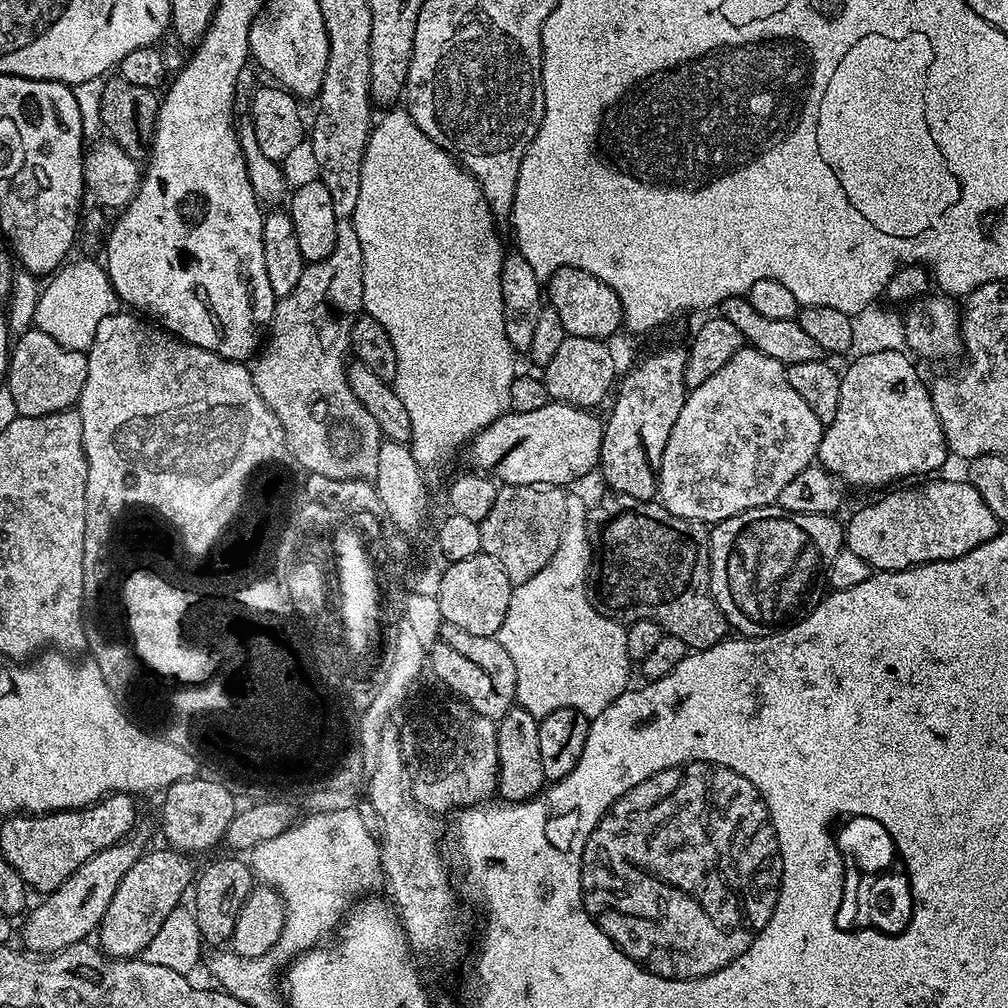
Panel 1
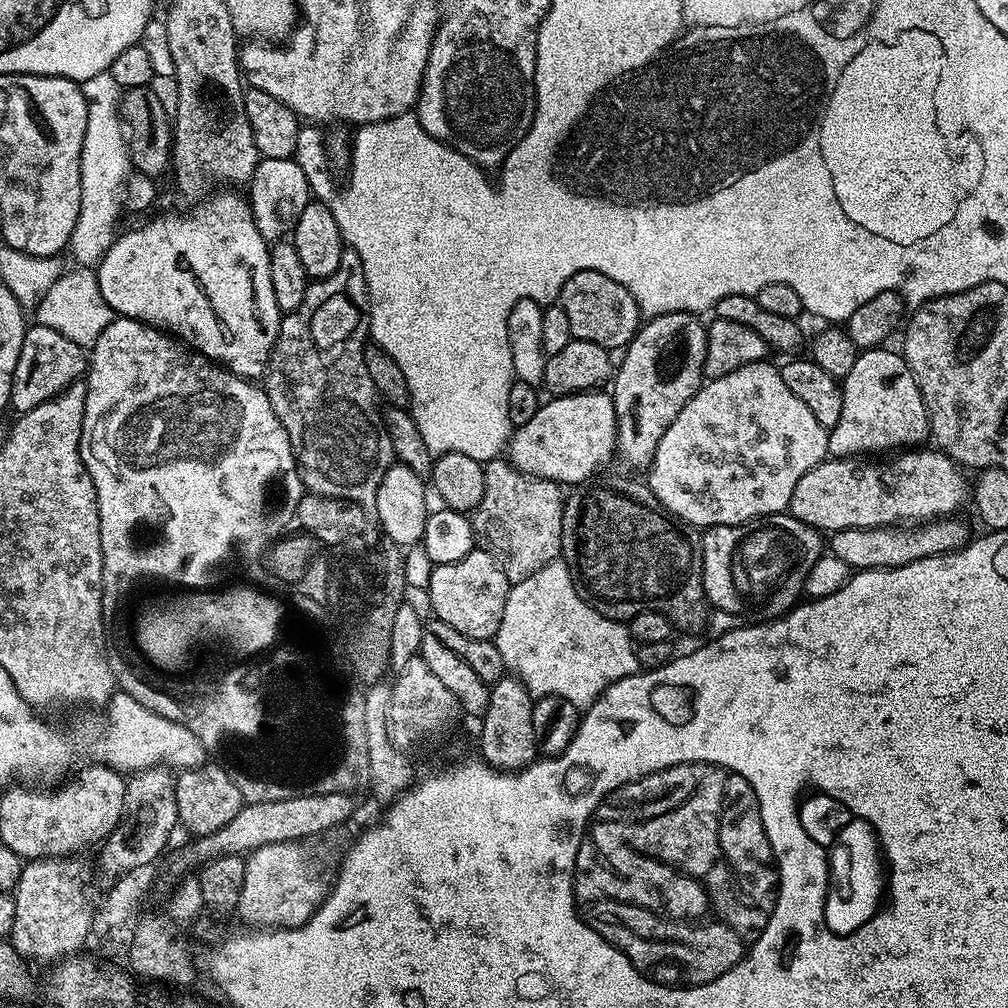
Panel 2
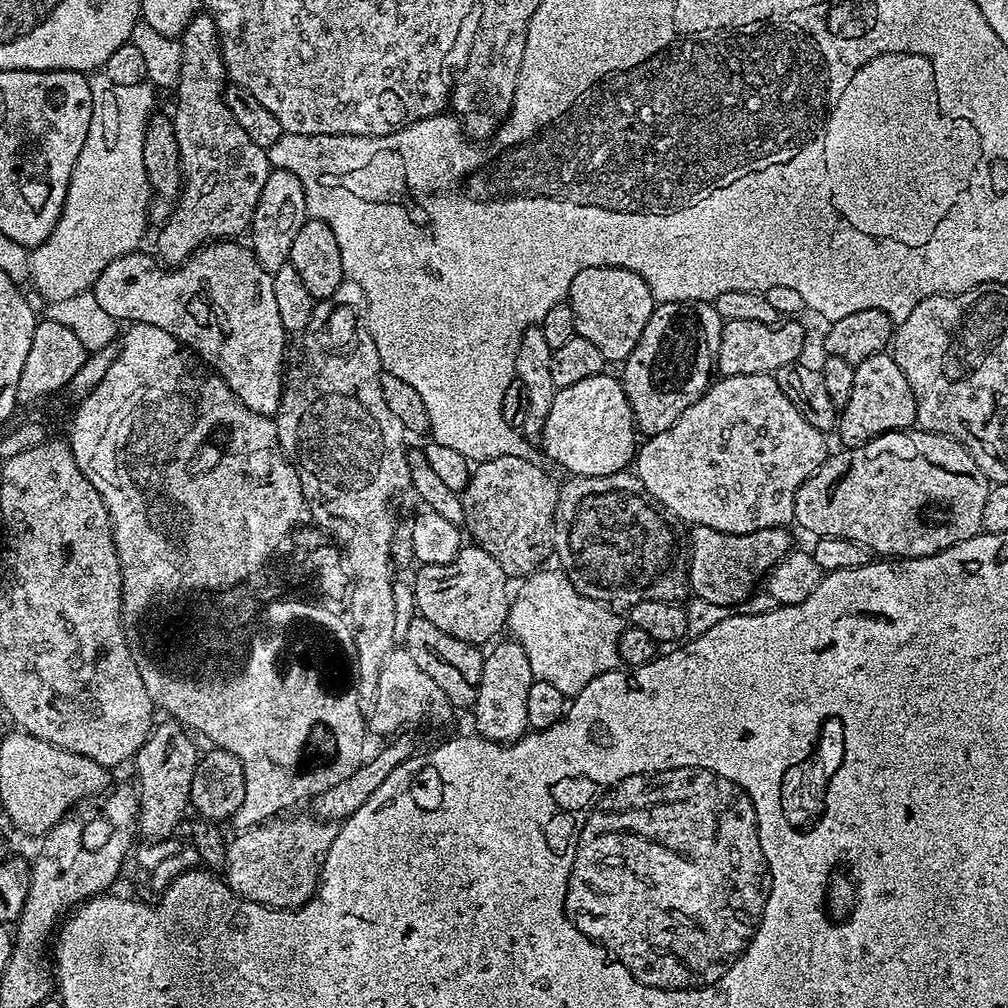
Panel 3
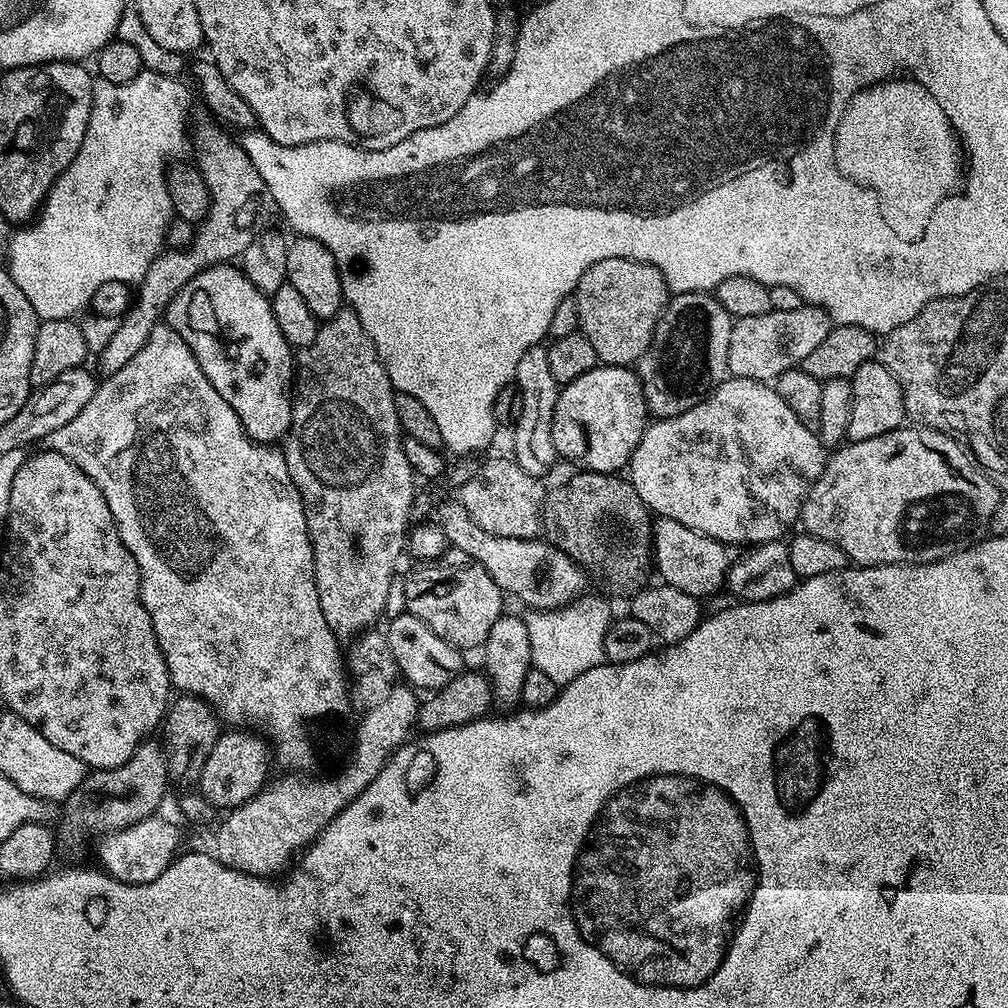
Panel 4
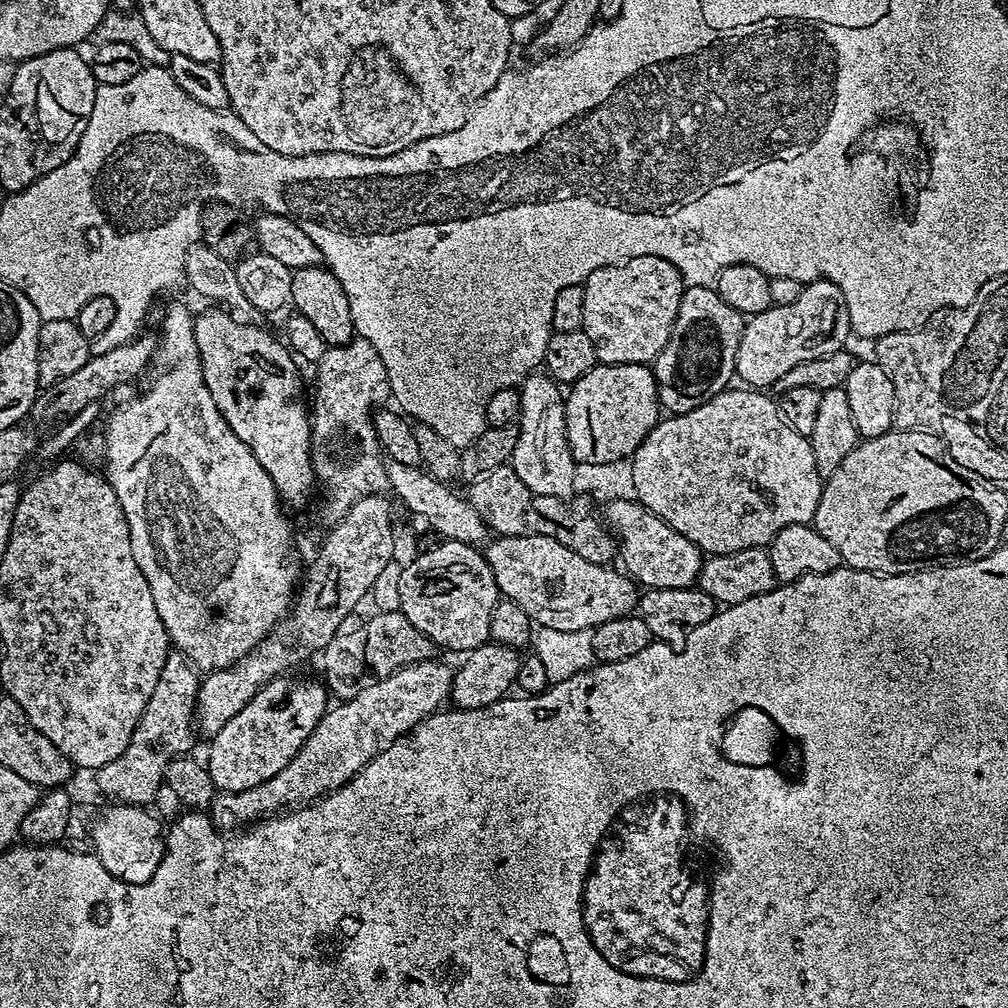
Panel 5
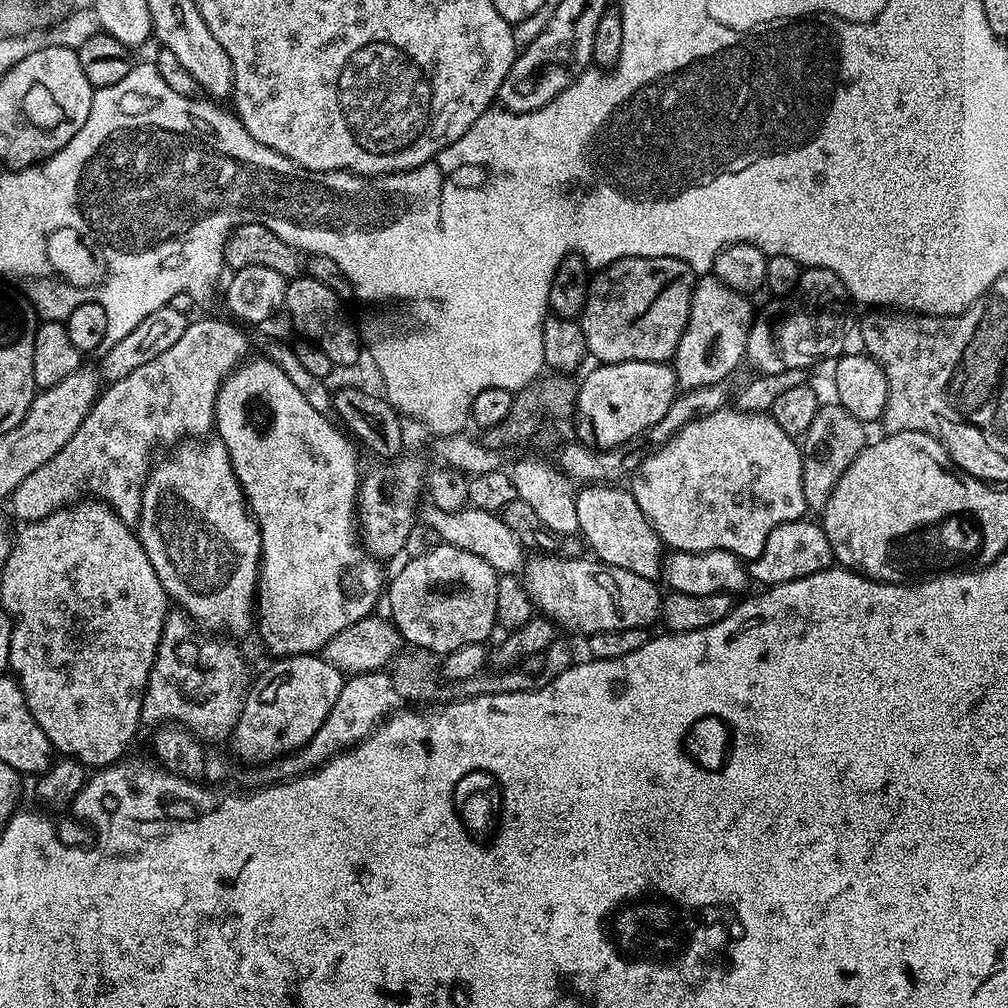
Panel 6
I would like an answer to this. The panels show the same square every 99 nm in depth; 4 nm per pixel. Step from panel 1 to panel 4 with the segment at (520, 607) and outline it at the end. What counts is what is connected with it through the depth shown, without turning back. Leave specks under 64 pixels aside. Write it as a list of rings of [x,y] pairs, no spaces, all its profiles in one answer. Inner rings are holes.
[[[590,596],[564,608],[532,610],[525,617],[533,667],[542,670],[558,686],[569,684],[578,674],[605,663],[606,630],[612,625],[614,613],[607,599]]]

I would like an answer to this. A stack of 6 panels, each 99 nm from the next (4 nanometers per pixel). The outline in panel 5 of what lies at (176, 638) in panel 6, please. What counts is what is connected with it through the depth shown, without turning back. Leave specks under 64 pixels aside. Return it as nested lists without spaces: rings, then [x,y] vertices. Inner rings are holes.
[[[169,651],[166,666],[162,666],[162,674],[158,674],[158,683],[154,685],[154,694],[150,694],[150,702],[146,702],[146,710],[142,710],[142,718],[138,718],[138,726],[134,726],[126,750],[122,750],[114,762],[106,762],[106,766],[95,769],[94,776],[101,790],[113,796],[113,801],[126,805],[150,805],[148,803],[159,794],[160,788],[162,792],[165,787],[166,766],[170,766],[177,756],[193,751],[196,695],[200,681],[197,669],[182,653]]]

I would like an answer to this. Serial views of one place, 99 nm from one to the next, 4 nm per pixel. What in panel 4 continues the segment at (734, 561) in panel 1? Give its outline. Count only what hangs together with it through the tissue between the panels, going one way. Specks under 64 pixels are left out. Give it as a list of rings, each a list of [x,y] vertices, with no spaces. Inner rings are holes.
[[[659,517],[650,528],[650,547],[654,557],[654,568],[660,571],[659,579],[665,584],[674,586],[678,590],[686,590],[686,594],[697,598],[712,596],[719,588],[725,587],[728,572],[732,568],[734,559],[733,549],[727,544],[718,542],[701,532],[695,532],[692,528],[684,528],[682,522],[674,522],[674,518]]]

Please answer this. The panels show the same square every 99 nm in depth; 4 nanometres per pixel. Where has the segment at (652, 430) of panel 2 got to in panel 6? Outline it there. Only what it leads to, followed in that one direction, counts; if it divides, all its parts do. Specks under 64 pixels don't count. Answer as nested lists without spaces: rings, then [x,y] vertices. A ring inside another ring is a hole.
[[[704,274],[696,281],[690,302],[690,318],[670,363],[681,389],[701,388],[725,383],[728,375],[746,360],[748,335],[752,329],[754,308],[745,293],[723,284],[718,277]]]

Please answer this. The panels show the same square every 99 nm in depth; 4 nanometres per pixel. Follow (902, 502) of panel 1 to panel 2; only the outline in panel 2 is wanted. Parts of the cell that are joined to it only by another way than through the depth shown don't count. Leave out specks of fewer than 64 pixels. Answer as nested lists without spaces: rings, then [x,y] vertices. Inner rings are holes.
[[[945,518],[915,526],[889,526],[886,528],[847,528],[831,533],[828,548],[831,555],[842,558],[849,570],[869,568],[897,568],[918,558],[941,556],[943,552],[956,552],[965,547],[970,533],[960,518]]]

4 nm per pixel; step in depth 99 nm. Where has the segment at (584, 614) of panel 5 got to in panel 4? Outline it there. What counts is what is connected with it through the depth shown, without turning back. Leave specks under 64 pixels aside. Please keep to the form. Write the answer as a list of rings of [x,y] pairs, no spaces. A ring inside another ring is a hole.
[[[459,502],[441,503],[438,516],[439,512],[438,523],[445,532],[447,543],[455,551],[470,554],[474,562],[482,562],[486,574],[494,578],[501,593],[509,597],[517,596],[525,604],[525,609],[564,608],[568,604],[575,604],[585,595],[584,587],[590,584],[590,580],[584,569],[555,544],[549,544],[547,539],[498,538],[486,534],[486,530],[482,530],[482,526],[470,518],[468,511]]]

